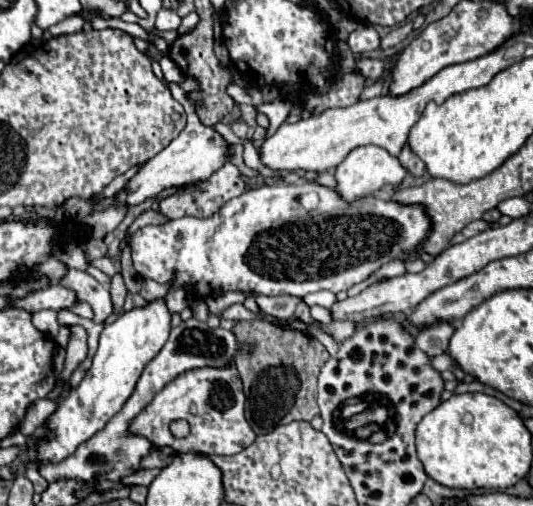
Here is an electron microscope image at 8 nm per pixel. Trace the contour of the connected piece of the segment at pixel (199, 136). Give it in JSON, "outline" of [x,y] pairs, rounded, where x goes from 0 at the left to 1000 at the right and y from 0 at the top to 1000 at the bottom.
{"outline":[[[313,164],[321,188],[347,211],[351,219],[351,251],[336,263],[336,271],[328,271],[302,302],[295,302],[287,314],[280,314],[261,338],[257,346],[250,346],[235,370],[227,377],[220,377],[220,385],[212,389],[212,405],[235,405],[235,409],[253,409],[265,405],[276,393],[291,393],[302,377],[321,374],[321,370],[343,370],[377,354],[388,354],[400,338],[407,338],[407,330],[418,330],[426,318],[426,298],[430,287],[426,279],[396,251],[377,247],[373,231],[366,227],[366,211],[362,204],[351,196],[351,184],[332,168],[332,164]]]}

